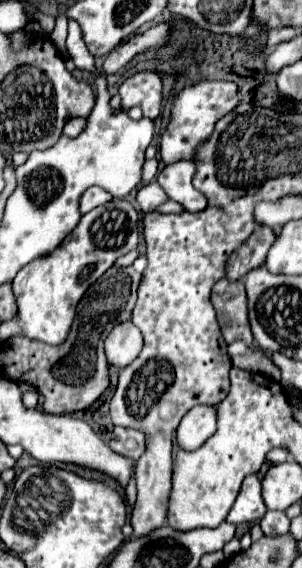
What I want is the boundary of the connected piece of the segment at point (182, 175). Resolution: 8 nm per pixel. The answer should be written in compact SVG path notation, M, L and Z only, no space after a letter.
M180 160L176 164L166 166L156 176L156 180L170 200L176 200L187 212L197 213L206 208L208 200L192 185L192 176L194 164Z

